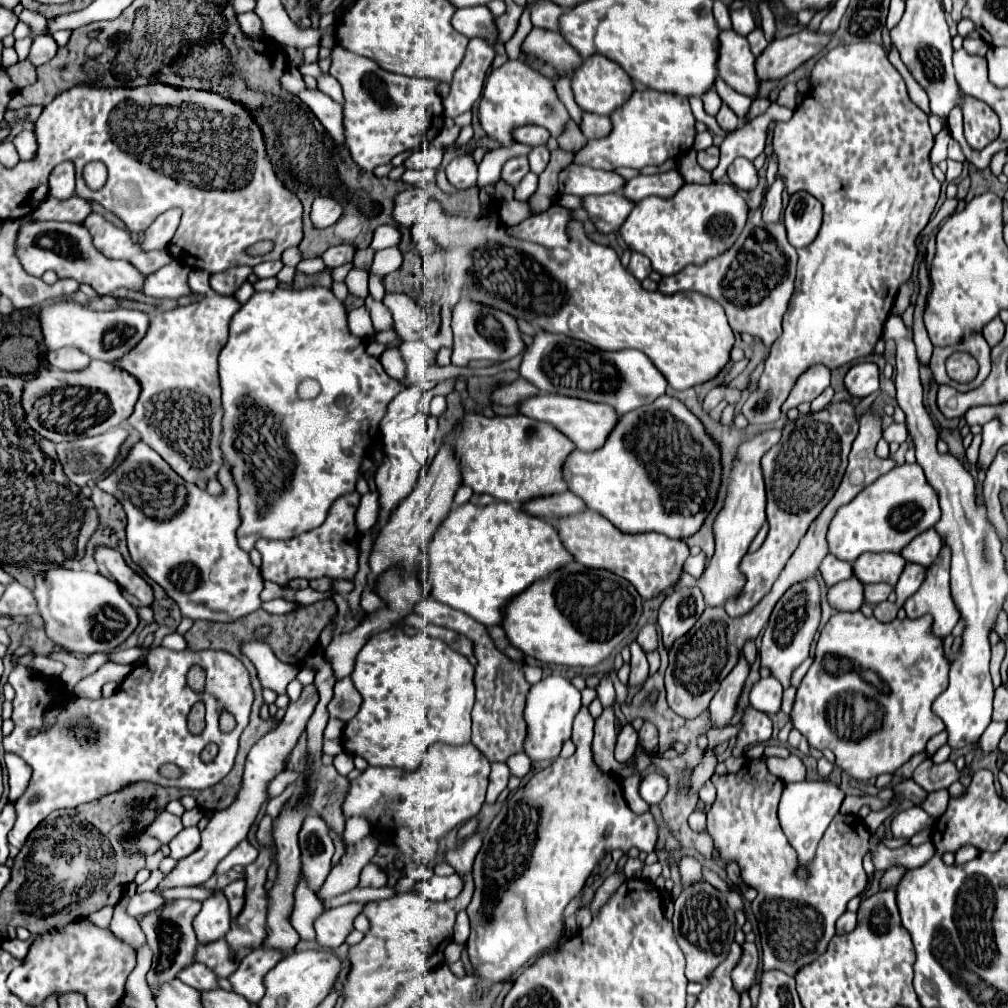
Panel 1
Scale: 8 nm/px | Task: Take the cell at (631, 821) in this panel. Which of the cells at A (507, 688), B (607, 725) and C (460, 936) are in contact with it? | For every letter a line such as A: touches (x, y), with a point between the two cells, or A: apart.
A: apart
B: touches (592, 753)
C: touches (470, 931)

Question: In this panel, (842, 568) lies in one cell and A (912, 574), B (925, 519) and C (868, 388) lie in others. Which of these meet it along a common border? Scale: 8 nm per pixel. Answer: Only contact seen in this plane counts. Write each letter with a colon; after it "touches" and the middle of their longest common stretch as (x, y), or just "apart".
A: apart
B: touches (839, 558)
C: apart

